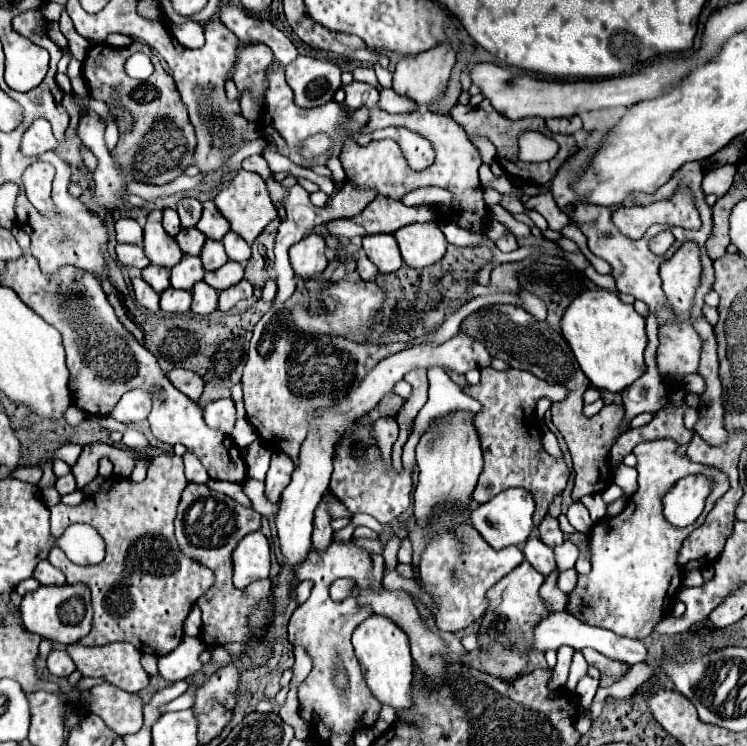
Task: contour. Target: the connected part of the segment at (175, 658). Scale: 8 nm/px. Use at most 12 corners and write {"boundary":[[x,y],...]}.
{"boundary":[[184,637],[164,657],[158,657],[162,679],[180,667],[202,667],[200,637]]}

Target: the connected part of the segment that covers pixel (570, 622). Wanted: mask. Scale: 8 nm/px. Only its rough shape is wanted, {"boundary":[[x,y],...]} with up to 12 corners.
{"boundary":[[566,611],[532,629],[528,651],[568,645],[628,665],[650,661],[642,641],[582,623]]}

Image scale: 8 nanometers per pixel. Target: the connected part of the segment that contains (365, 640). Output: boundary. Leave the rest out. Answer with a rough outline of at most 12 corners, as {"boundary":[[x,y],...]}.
{"boundary":[[370,615],[352,645],[380,703],[412,705],[408,635]]}

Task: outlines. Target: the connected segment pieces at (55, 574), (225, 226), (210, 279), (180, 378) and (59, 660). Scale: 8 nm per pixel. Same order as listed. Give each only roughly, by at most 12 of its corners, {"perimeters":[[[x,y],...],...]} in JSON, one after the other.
{"perimeters":[[[40,561],[34,579],[40,585],[64,585],[66,577],[50,561]],[[204,201],[198,229],[220,241],[230,223],[214,201]],[[228,261],[206,273],[204,281],[216,291],[236,285],[244,267]],[[172,369],[166,377],[178,391],[198,401],[204,389],[200,375]],[[62,647],[48,655],[48,671],[68,677],[74,661]]]}

